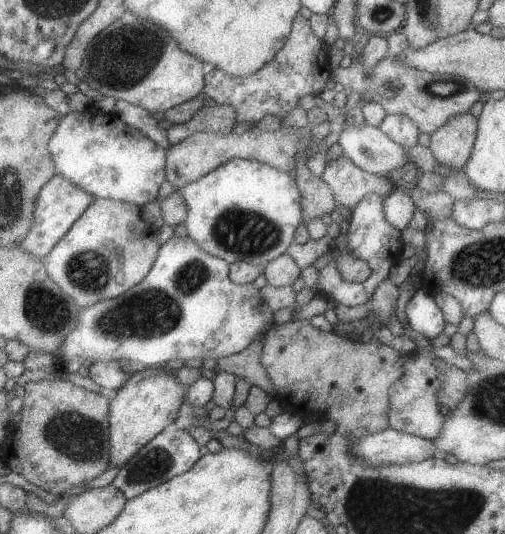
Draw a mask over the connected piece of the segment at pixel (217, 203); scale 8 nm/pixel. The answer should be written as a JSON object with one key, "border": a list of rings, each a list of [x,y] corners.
{"border":[[[234,158],[217,166],[209,174],[201,176],[195,182],[181,186],[179,194],[185,200],[187,216],[183,226],[187,230],[186,236],[195,241],[195,244],[211,256],[224,260],[228,265],[243,261],[253,266],[264,267],[275,260],[289,248],[293,242],[295,228],[301,224],[301,194],[295,180],[287,172],[275,170],[267,164],[255,160]]]}

